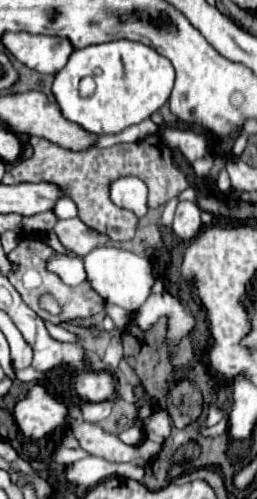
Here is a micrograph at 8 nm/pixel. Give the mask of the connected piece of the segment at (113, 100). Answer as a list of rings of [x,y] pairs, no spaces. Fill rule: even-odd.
[[[113,40],[105,44],[87,46],[75,50],[69,56],[67,66],[55,74],[53,80],[53,96],[61,110],[61,114],[79,124],[83,130],[91,134],[119,134],[127,126],[139,124],[157,112],[169,98],[171,86],[175,80],[175,70],[167,58],[157,54],[151,46],[133,40]],[[83,76],[91,76],[97,84],[95,96],[81,98],[79,96],[79,80]]]

